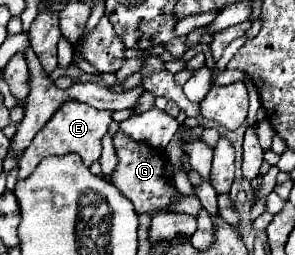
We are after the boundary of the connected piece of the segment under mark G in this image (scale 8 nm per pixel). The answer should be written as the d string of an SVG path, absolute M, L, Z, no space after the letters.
M121 130L113 136L113 144L115 144L119 162L117 162L115 172L109 176L111 184L117 186L133 202L137 214L153 216L157 212L169 212L169 206L177 200L177 190L169 184L169 180L165 176L165 164L167 164L165 154L161 150L151 148L149 144L129 138Z

